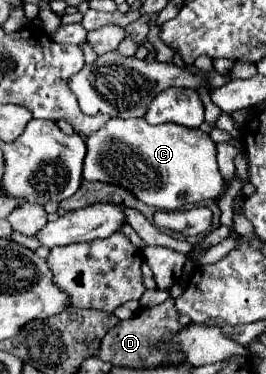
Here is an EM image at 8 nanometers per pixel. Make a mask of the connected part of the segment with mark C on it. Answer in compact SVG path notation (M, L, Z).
M111 119L103 129L87 137L87 157L83 163L85 181L115 183L151 207L177 211L183 205L193 205L207 199L217 199L225 191L225 179L217 165L217 145L201 129L187 129L181 125L163 123L159 127L147 125L145 119Z

